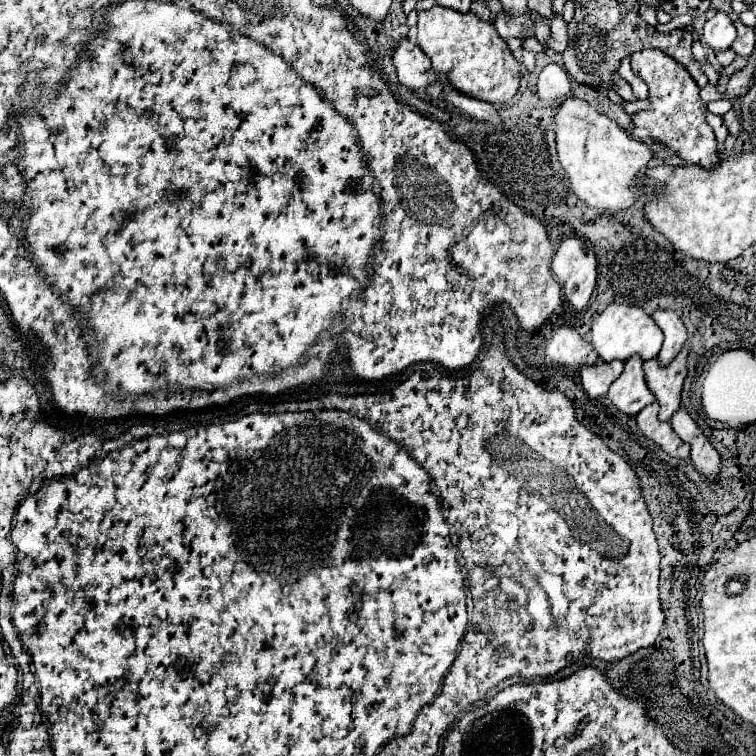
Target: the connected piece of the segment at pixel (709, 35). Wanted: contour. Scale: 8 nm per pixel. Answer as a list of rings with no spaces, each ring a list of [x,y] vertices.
[[[715,13],[709,21],[705,21],[705,29],[703,29],[703,43],[707,43],[715,53],[717,51],[725,51],[731,47],[731,43],[735,41],[737,31],[733,21],[727,17],[727,13]]]

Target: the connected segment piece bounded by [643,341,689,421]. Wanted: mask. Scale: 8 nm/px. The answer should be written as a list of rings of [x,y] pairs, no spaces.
[[[689,341],[683,345],[683,349],[669,365],[659,363],[657,357],[643,361],[647,385],[661,405],[659,411],[661,421],[669,421],[671,415],[681,407],[681,391],[683,381],[687,377],[687,357],[689,357]]]

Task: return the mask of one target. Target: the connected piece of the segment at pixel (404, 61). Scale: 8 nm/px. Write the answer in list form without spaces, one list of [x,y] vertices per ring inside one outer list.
[[[403,39],[393,53],[393,63],[399,75],[399,81],[413,91],[425,91],[437,81],[437,75],[431,67],[429,57],[409,39]]]

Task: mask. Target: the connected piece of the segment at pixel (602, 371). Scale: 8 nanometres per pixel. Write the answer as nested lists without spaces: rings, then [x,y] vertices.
[[[619,359],[609,361],[609,363],[597,361],[595,365],[581,365],[579,367],[585,393],[591,399],[597,399],[597,397],[605,395],[609,385],[621,375],[621,371],[623,371],[623,361],[619,361]]]

